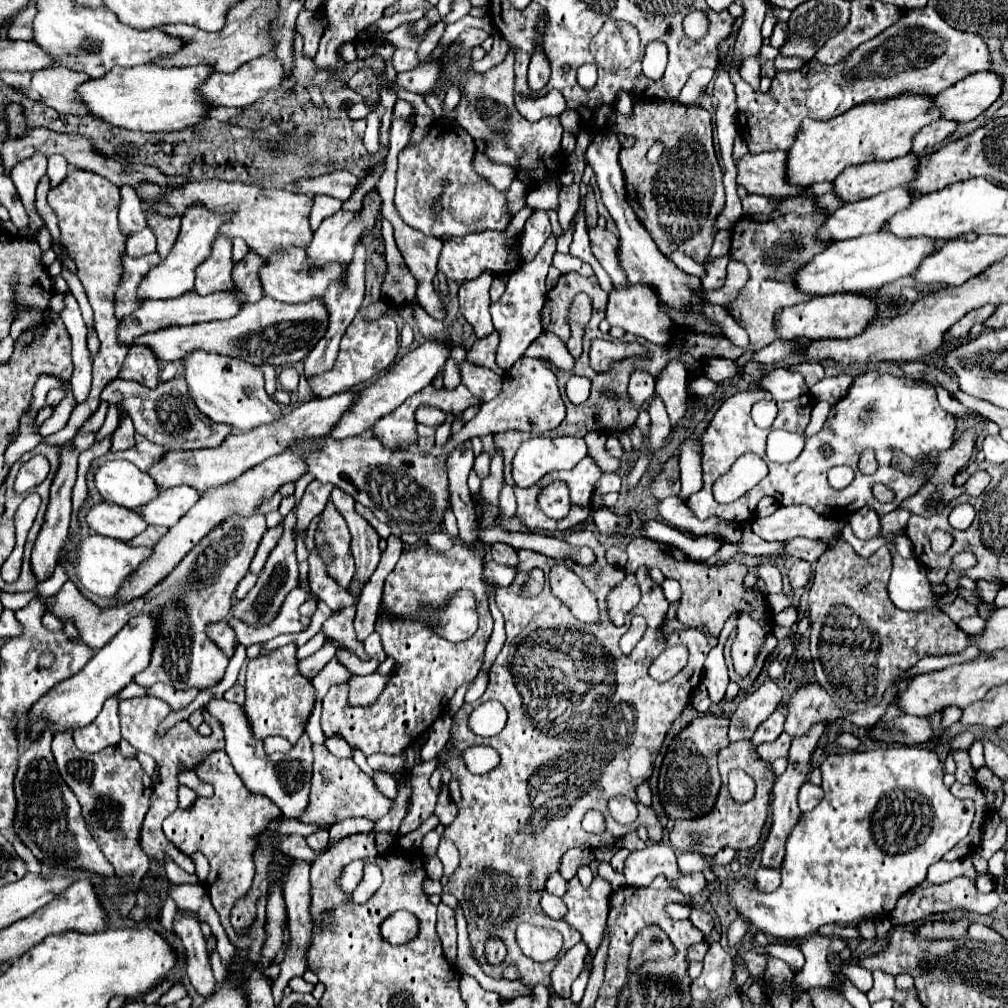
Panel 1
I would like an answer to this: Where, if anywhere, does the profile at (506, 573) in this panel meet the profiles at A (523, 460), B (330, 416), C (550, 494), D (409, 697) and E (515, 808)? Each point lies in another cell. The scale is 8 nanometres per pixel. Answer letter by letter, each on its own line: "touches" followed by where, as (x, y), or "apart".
A: apart
B: apart
C: apart
D: touches (481, 576)
E: touches (509, 582)

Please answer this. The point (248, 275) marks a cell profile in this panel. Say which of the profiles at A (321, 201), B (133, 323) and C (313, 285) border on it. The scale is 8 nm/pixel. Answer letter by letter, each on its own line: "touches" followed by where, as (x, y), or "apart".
A: apart
B: touches (239, 296)
C: touches (260, 277)

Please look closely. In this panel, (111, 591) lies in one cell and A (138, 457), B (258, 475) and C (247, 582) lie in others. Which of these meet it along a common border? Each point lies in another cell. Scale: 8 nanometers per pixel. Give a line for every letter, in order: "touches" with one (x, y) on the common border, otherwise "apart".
A: apart
B: touches (134, 573)
C: apart

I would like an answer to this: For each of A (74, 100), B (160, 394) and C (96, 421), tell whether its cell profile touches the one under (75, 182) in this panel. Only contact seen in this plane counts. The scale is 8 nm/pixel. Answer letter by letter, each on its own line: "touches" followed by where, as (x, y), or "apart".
A: apart
B: touches (104, 385)
C: touches (88, 417)

